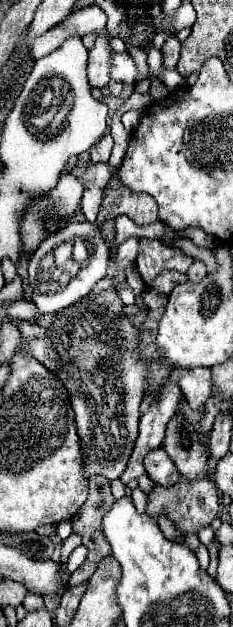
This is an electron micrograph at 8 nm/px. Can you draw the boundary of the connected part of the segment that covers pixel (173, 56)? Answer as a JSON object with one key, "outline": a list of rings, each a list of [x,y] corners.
{"outline":[[[170,37],[164,45],[162,45],[162,65],[164,69],[174,69],[180,57],[180,41],[176,37]]]}

